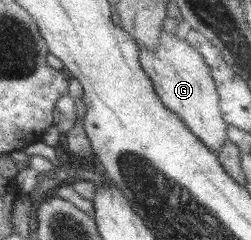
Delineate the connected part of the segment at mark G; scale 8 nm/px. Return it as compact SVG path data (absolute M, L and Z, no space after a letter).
M162 33L160 46L151 51L141 46L142 66L153 80L155 89L163 100L163 106L179 116L183 124L209 151L218 155L225 144L226 122L222 118L221 103L210 67L199 52L184 39L179 40L173 33Z

